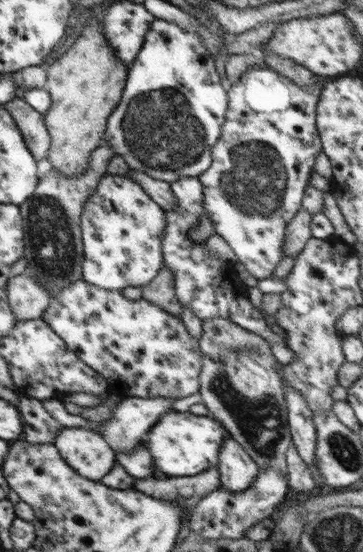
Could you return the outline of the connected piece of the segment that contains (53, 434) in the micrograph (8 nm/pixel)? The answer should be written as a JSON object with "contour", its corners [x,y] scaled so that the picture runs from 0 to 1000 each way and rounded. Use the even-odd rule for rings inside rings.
{"contour":[[[91,716],[63,719],[50,739],[66,761],[69,799],[99,806],[146,804],[174,772],[124,743],[116,726]]]}

